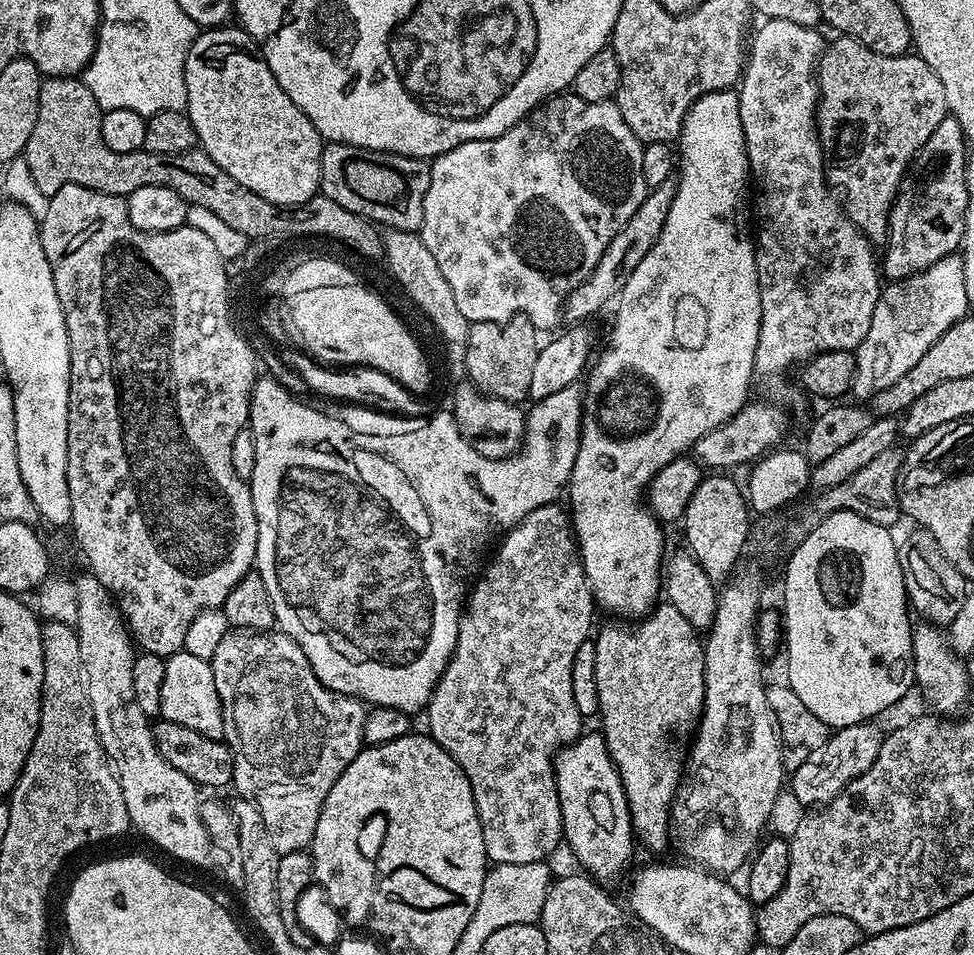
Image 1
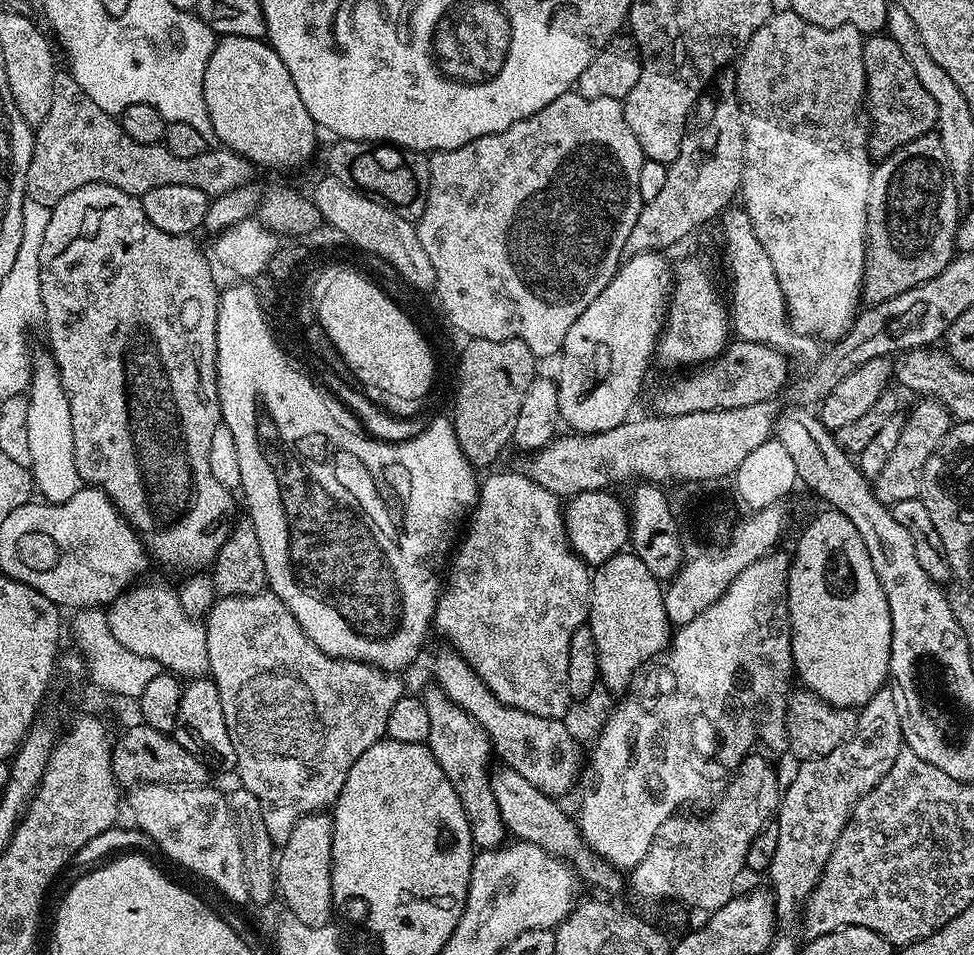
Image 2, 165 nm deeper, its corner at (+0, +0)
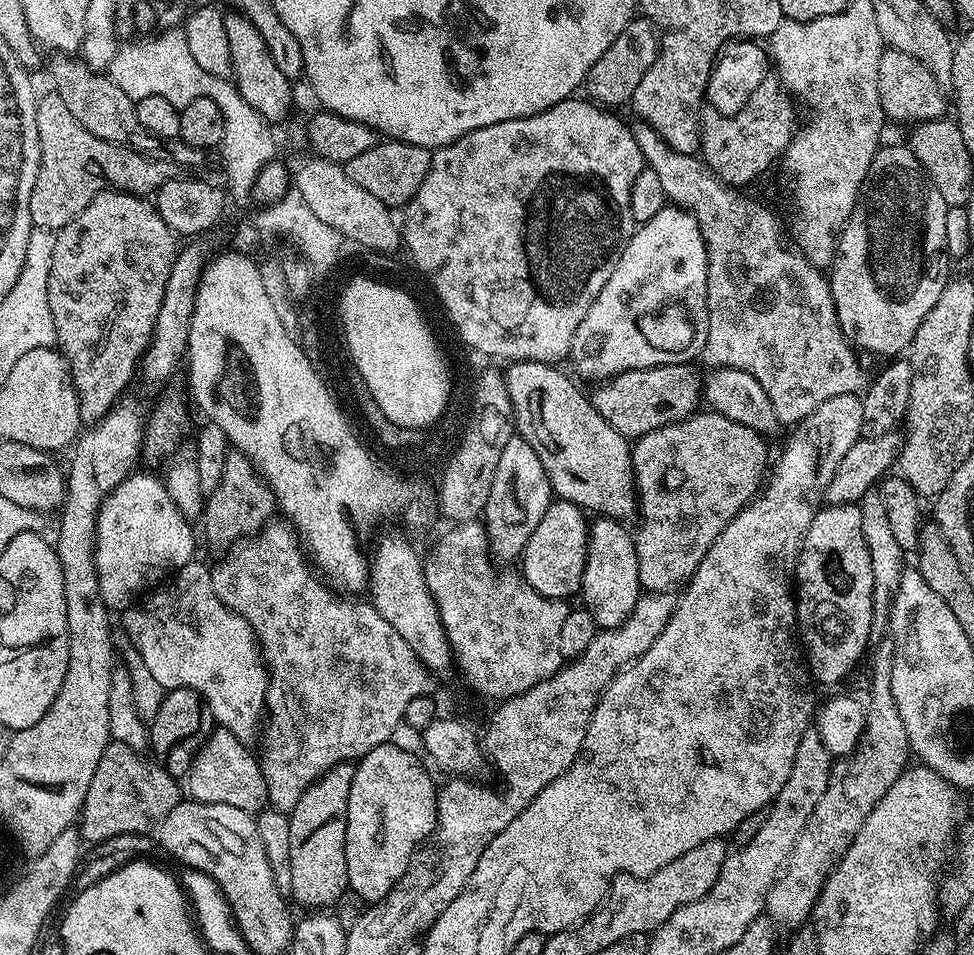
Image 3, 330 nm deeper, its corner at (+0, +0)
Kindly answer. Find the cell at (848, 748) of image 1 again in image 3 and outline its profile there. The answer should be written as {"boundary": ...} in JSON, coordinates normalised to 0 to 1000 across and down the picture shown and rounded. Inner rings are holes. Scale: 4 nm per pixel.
{"boundary":[[[908,666],[899,676],[895,687],[895,717],[891,720],[889,736],[891,747],[887,757],[887,766],[878,784],[870,792],[859,795],[854,801],[854,809],[850,816],[848,829],[844,836],[840,836],[840,844],[836,844],[836,852],[828,861],[823,873],[815,882],[815,890],[809,896],[809,903],[805,906],[800,917],[797,918],[795,928],[789,937],[786,958],[798,973],[809,972],[816,974],[822,968],[826,968],[830,959],[836,951],[836,945],[853,915],[858,904],[864,898],[867,891],[875,884],[875,879],[881,873],[885,861],[899,847],[899,841],[918,823],[918,819],[928,809],[928,805],[934,800],[934,784],[932,782],[932,770],[930,760],[926,760],[926,748],[920,738],[918,727],[914,723],[914,707],[917,702],[917,672],[915,667]]]}

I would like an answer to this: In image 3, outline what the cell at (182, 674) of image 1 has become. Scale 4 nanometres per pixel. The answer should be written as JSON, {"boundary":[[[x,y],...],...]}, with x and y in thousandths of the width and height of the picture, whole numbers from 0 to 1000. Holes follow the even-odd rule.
{"boundary":[[[223,761],[221,765],[213,768],[205,786],[193,804],[192,832],[203,840],[224,840],[228,844],[244,844],[244,848],[266,851],[275,842],[275,828],[264,788],[259,788],[255,784],[258,782],[240,769],[236,769],[236,764]]]}

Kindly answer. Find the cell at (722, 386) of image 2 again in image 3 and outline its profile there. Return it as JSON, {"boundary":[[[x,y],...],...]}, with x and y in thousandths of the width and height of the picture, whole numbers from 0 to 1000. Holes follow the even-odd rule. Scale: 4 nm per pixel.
{"boundary":[[[714,380],[677,381],[670,385],[643,387],[611,403],[606,410],[610,429],[634,450],[634,454],[652,463],[685,444],[691,444],[711,435],[721,423],[721,394],[715,391]]]}

